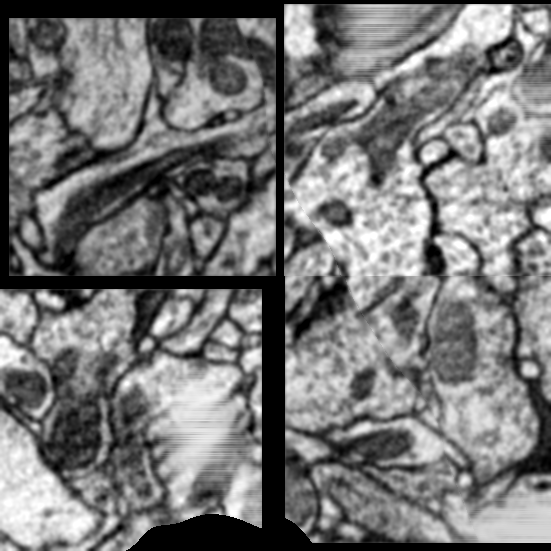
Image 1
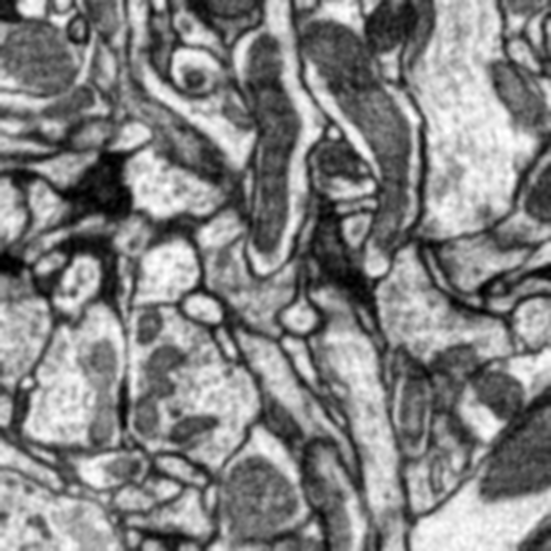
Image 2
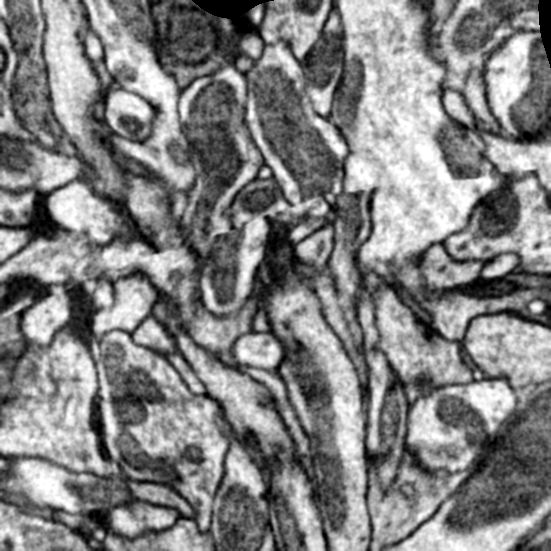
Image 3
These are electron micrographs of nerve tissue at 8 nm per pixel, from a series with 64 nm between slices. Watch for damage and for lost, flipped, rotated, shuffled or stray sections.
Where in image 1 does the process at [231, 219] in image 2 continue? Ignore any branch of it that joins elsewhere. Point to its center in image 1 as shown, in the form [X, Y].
[255, 306]

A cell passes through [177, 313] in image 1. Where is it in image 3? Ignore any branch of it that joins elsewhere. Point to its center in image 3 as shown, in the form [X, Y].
[259, 350]

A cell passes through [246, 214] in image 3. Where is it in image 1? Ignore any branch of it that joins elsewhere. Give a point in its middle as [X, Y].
[218, 185]

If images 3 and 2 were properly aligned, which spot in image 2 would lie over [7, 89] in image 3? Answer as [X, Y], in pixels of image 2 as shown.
[86, 57]

